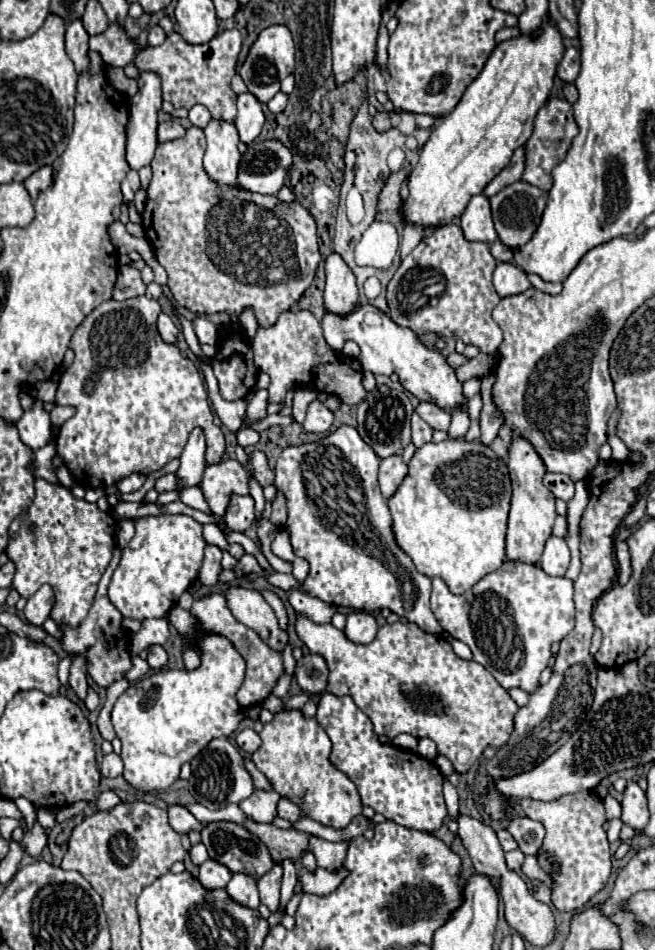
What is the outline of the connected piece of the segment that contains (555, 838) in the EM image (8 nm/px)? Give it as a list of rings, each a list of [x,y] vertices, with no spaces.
[[[576,792],[562,796],[552,802],[522,800],[522,810],[528,818],[538,820],[546,828],[546,838],[542,848],[550,850],[560,860],[560,874],[554,878],[552,904],[560,912],[582,910],[592,896],[596,896],[608,882],[612,873],[612,862],[608,840],[606,840],[606,814],[602,800],[592,792]]]

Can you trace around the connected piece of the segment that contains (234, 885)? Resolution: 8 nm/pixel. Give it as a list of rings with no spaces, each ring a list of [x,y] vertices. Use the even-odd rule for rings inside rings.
[[[236,872],[232,876],[230,884],[226,886],[226,892],[230,894],[230,898],[234,898],[242,906],[258,908],[258,904],[260,904],[256,880],[250,880],[250,876],[246,876],[244,872]]]

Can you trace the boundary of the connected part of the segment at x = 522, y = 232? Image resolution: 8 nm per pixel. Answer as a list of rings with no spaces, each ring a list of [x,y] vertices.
[[[522,180],[514,182],[514,184],[506,186],[504,190],[500,190],[498,194],[494,194],[490,198],[490,202],[492,202],[492,216],[494,216],[498,238],[508,248],[518,248],[518,246],[526,244],[528,238],[532,238],[532,234],[538,228],[542,210],[546,206],[546,200],[548,200],[548,192],[544,192],[544,190],[536,188],[536,186],[530,186],[530,184],[522,182]]]

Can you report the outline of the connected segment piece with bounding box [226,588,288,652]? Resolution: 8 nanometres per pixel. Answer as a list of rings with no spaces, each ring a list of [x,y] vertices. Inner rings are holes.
[[[230,588],[226,592],[228,606],[236,620],[258,632],[258,636],[276,652],[284,652],[288,646],[288,632],[278,626],[278,618],[264,596],[256,590]]]

